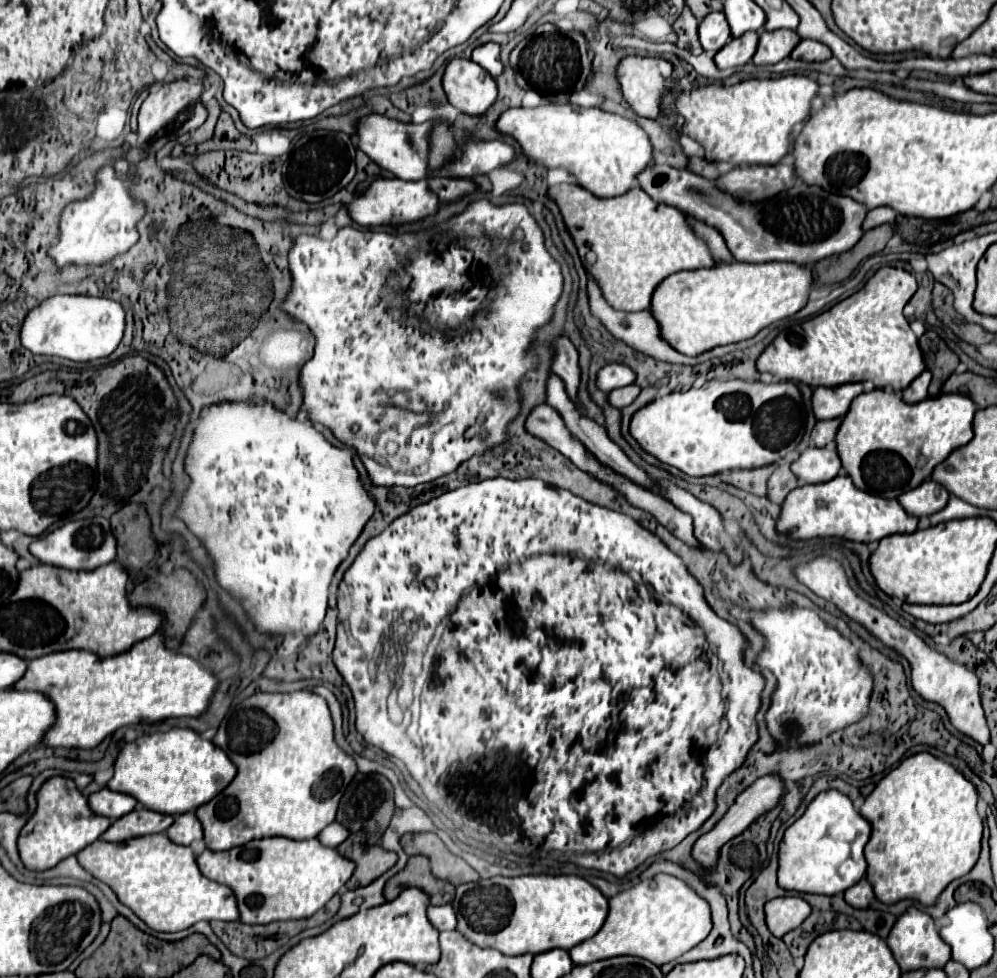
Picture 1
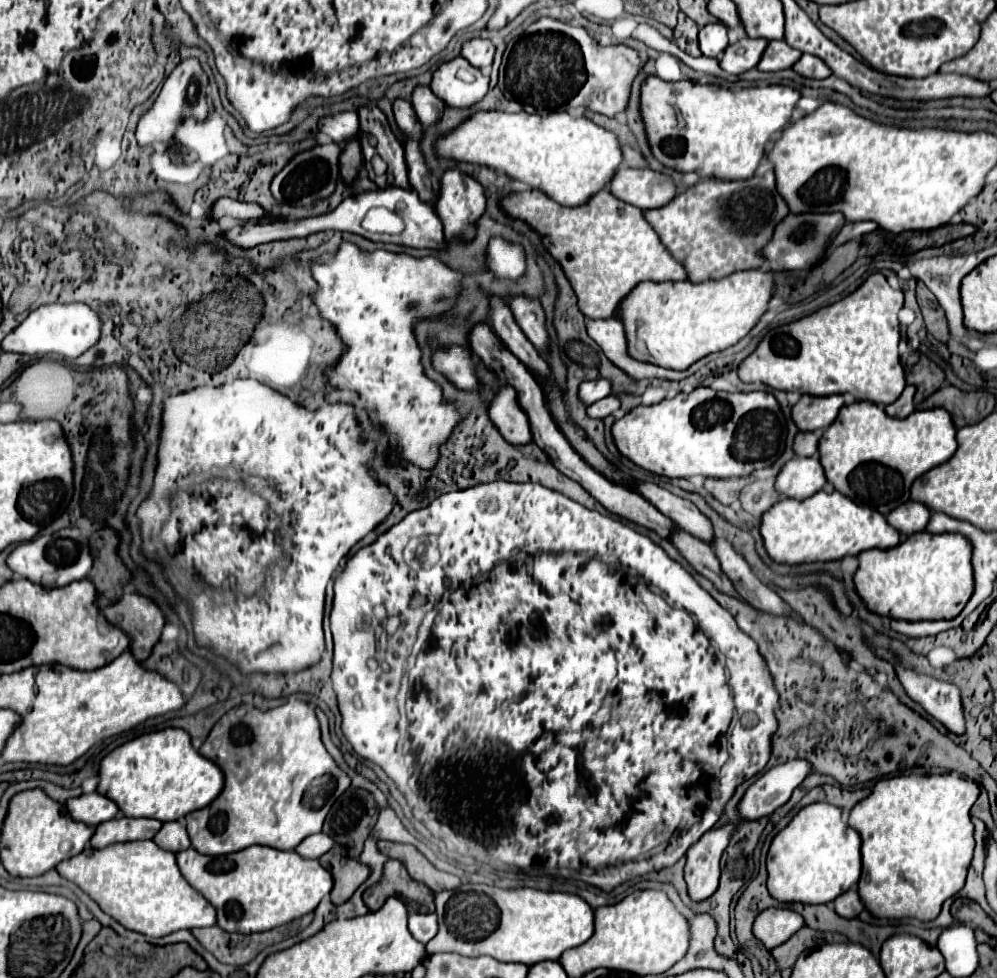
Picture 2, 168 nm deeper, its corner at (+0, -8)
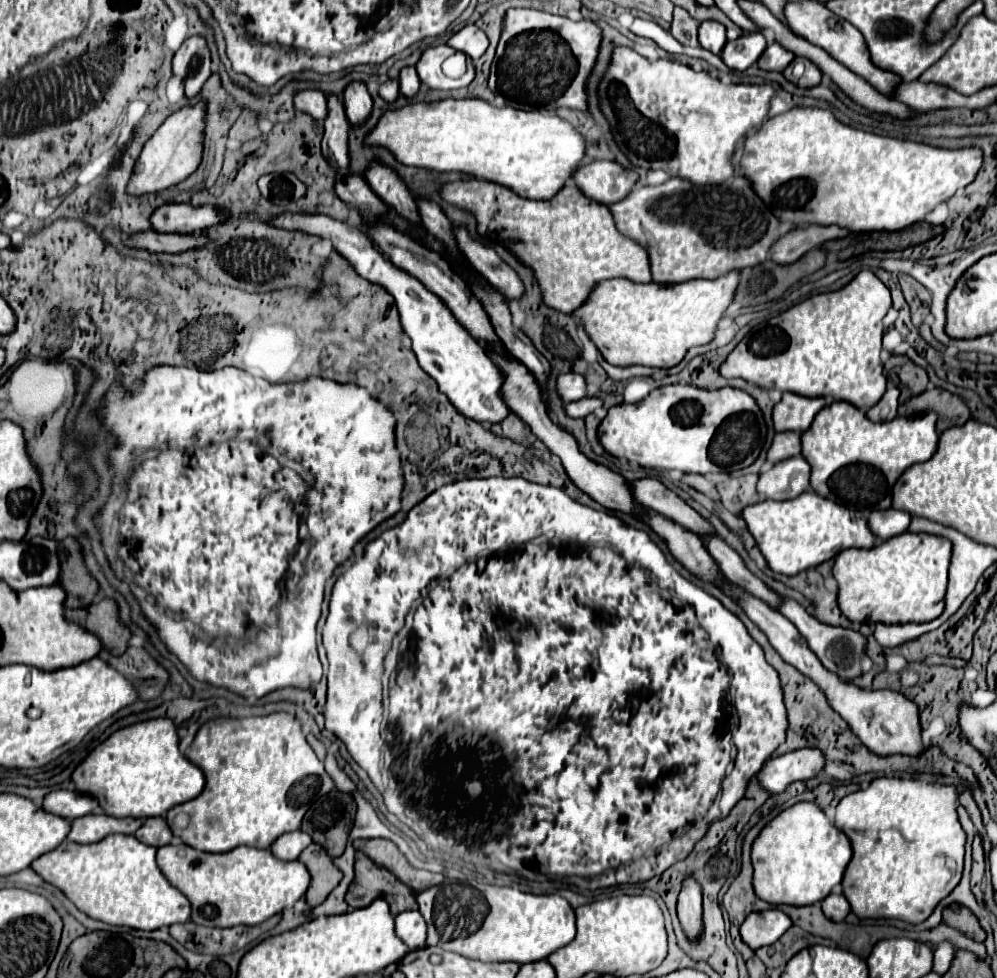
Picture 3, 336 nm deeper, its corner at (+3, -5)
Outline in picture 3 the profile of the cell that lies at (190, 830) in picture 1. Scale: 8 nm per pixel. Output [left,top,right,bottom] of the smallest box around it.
[135,816,173,848]

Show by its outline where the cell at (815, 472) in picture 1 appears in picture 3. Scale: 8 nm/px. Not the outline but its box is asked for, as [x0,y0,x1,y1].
[757,456,811,500]

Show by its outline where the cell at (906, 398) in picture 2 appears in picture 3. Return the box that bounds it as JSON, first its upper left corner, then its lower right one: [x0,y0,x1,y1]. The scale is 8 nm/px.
[867,386,899,422]

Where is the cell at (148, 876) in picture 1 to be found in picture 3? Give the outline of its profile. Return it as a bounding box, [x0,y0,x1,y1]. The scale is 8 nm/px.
[31,834,191,930]

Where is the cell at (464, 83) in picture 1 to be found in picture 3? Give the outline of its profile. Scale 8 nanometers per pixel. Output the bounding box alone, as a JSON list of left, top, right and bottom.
[415,44,475,90]

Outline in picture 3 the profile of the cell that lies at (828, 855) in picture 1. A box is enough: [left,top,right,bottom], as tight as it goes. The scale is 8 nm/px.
[751,802,851,906]

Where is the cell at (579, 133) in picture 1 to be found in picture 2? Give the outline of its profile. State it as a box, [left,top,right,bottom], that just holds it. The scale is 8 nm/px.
[436,111,624,205]

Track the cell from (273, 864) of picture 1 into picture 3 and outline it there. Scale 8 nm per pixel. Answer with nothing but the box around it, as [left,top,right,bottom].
[157,844,309,928]

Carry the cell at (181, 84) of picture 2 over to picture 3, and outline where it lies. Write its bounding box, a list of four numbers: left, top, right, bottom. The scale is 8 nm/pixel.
[173,36,211,96]

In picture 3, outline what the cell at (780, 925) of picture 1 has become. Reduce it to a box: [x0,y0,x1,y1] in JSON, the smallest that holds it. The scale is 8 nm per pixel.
[739,910,791,950]

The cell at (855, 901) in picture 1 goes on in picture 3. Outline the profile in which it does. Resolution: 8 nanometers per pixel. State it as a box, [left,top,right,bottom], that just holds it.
[821,894,851,922]

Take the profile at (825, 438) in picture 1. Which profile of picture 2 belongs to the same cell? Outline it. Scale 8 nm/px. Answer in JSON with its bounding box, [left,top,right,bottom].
[794,431,820,457]

